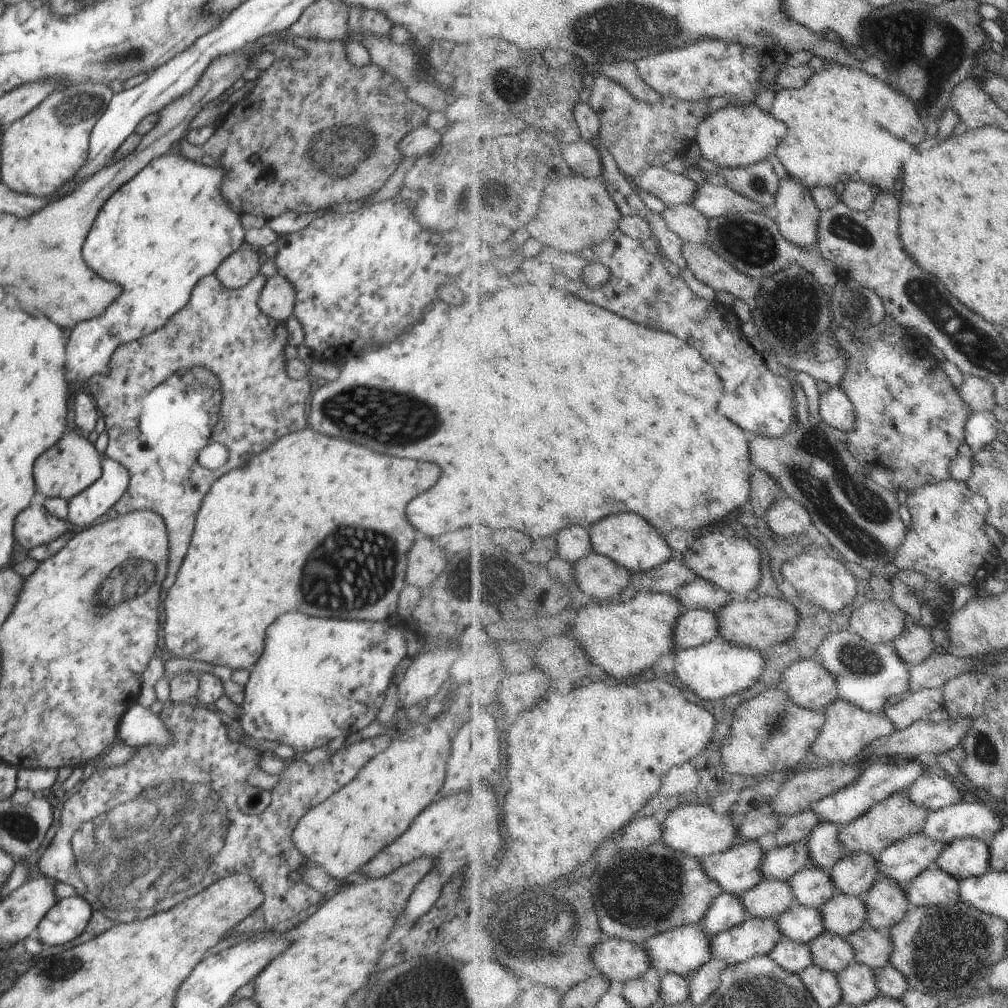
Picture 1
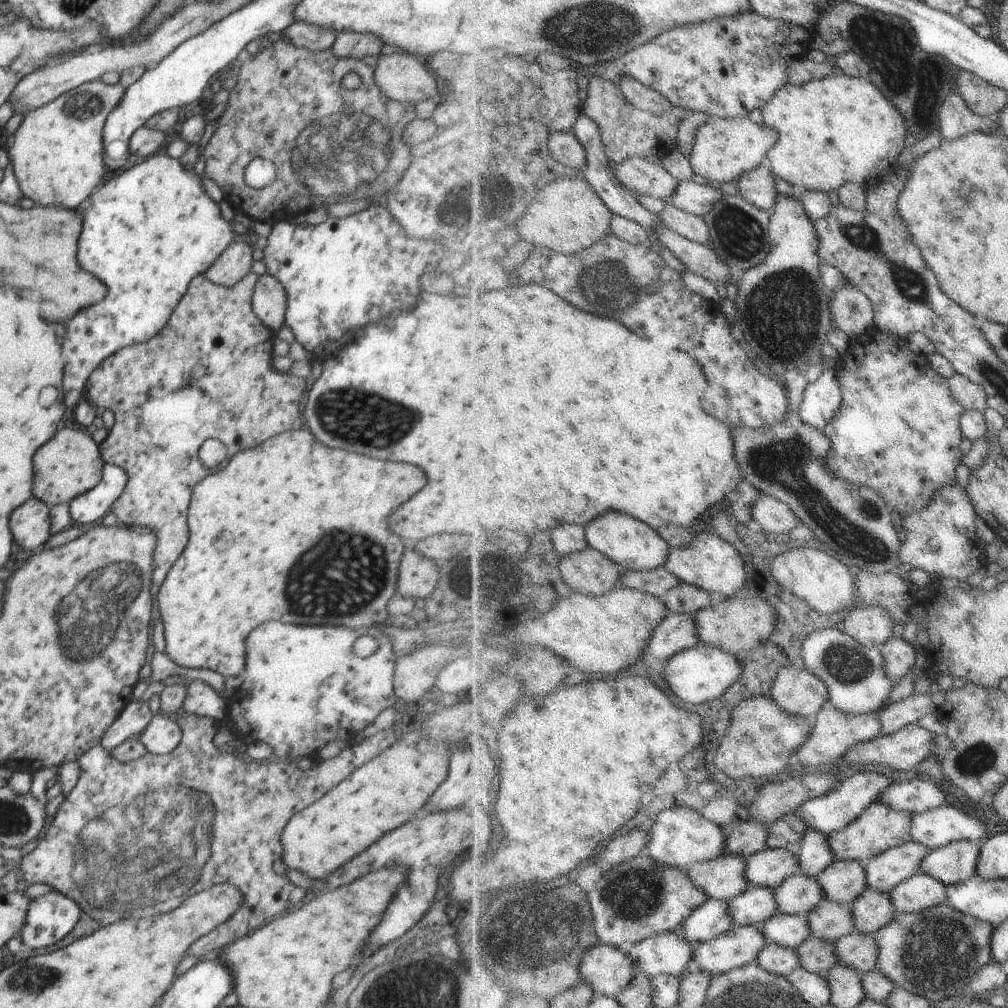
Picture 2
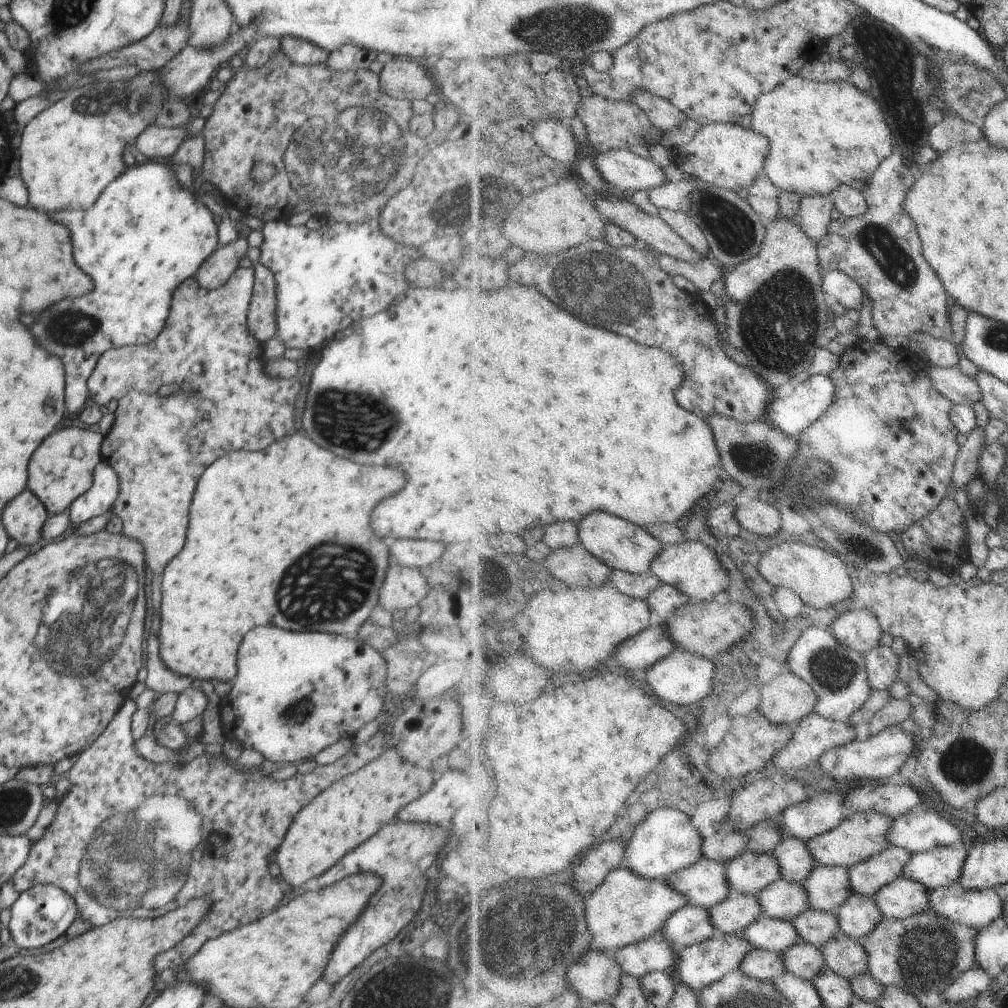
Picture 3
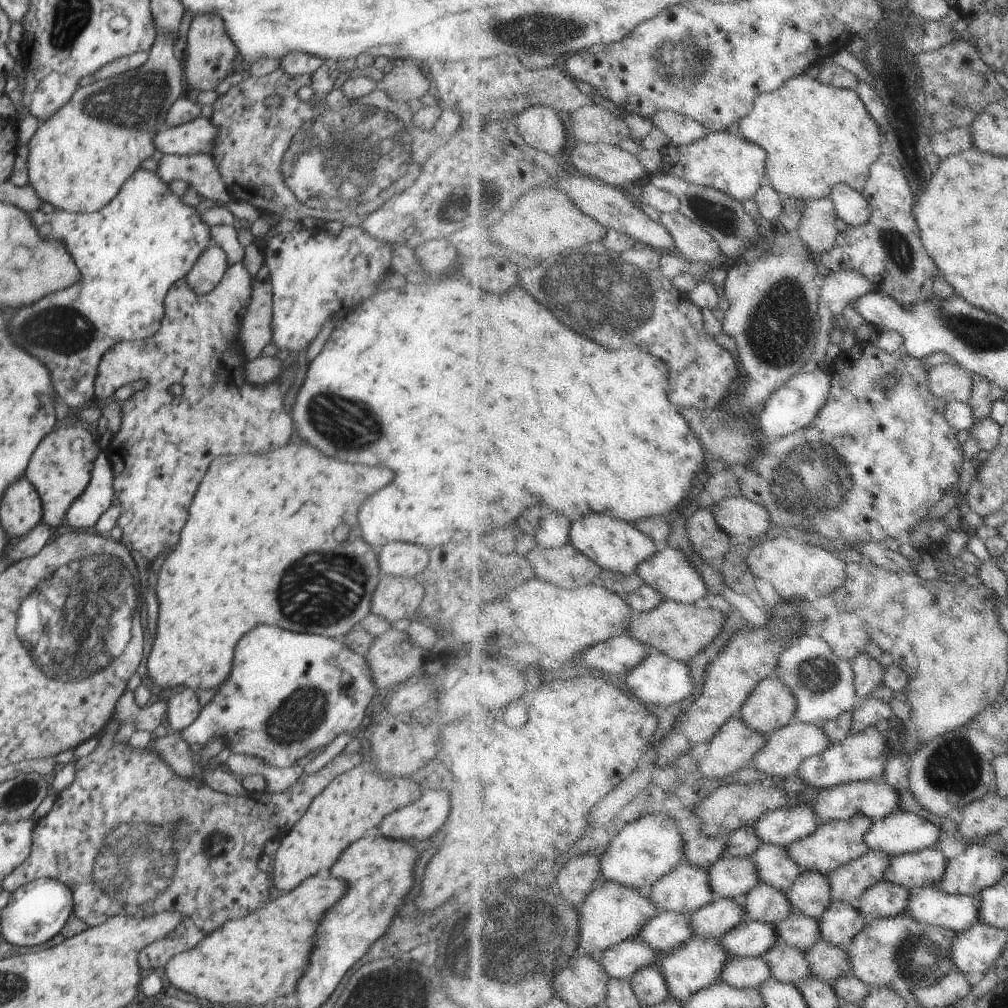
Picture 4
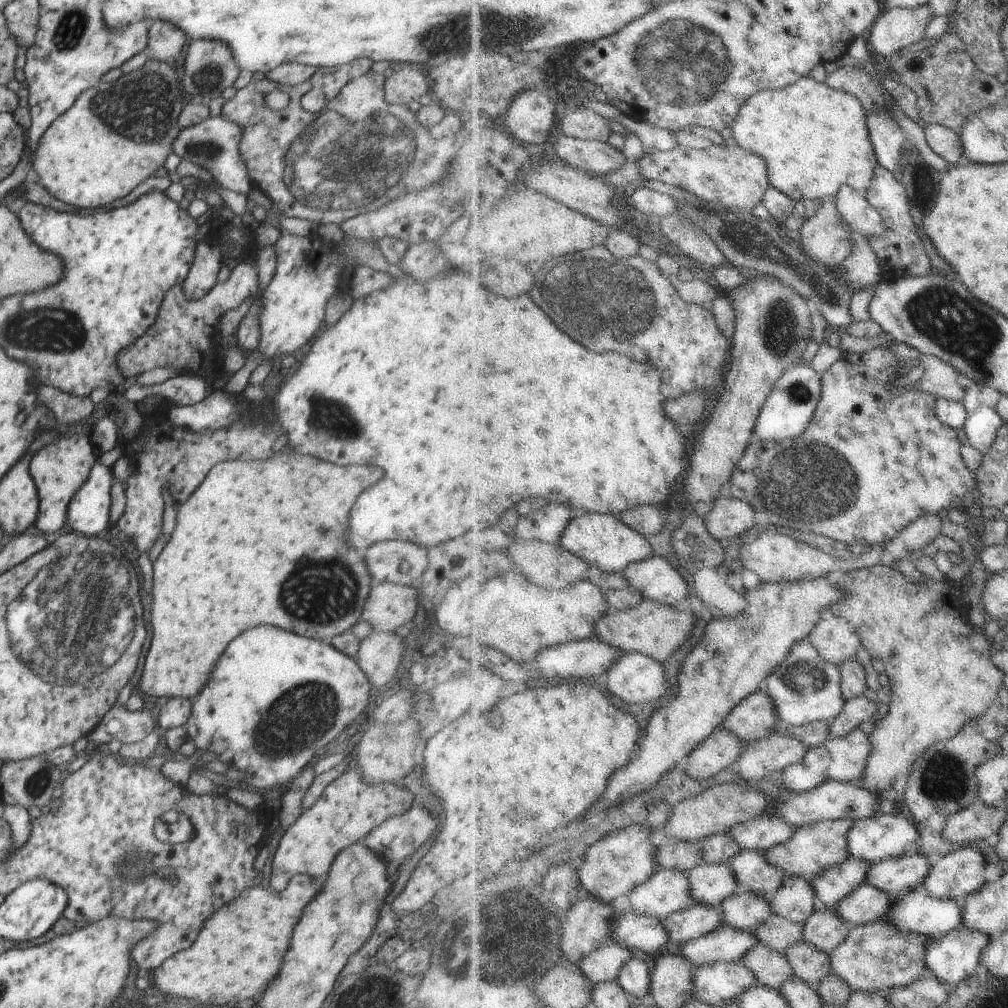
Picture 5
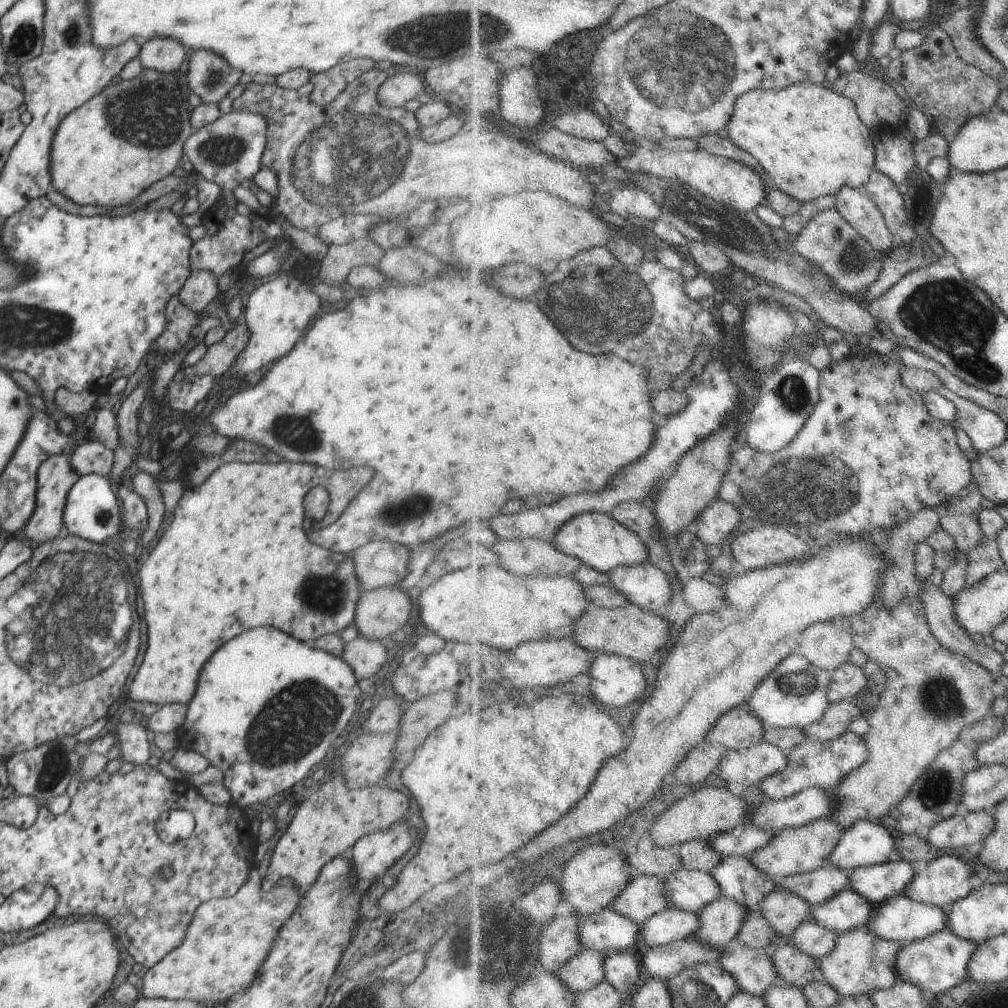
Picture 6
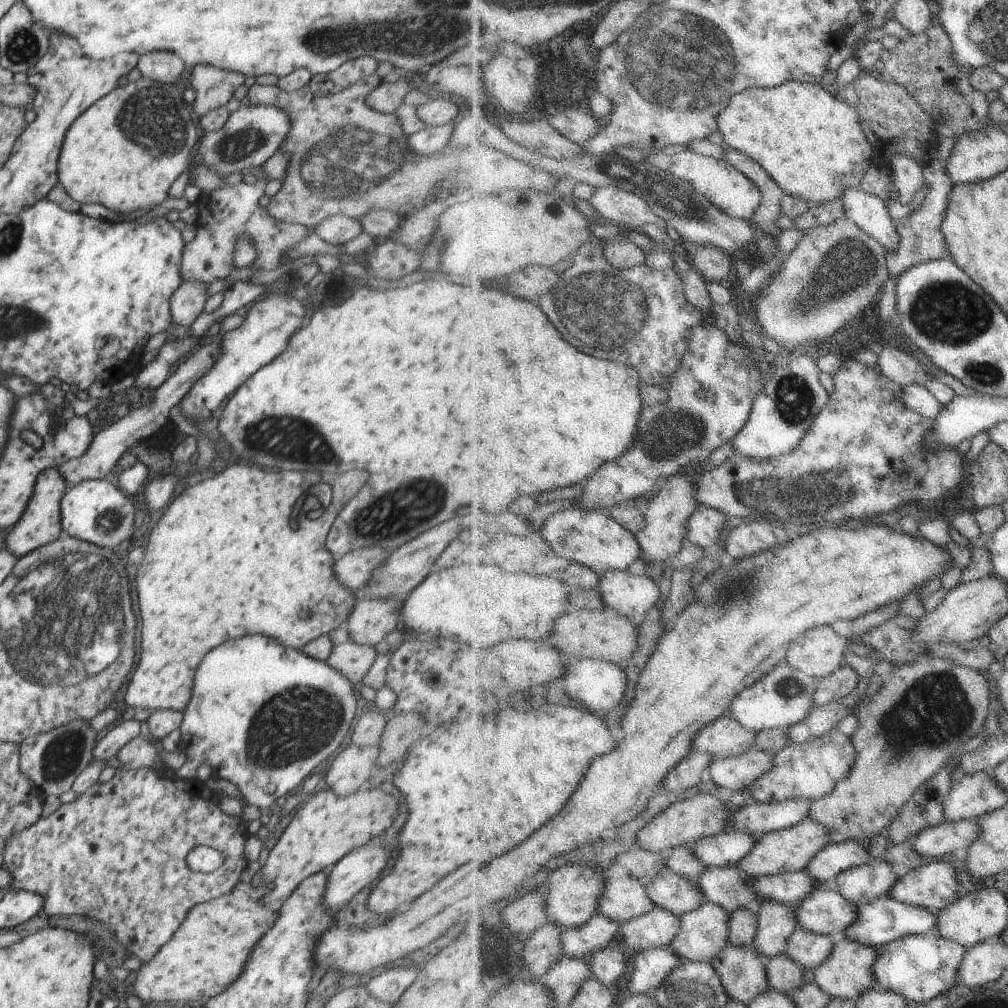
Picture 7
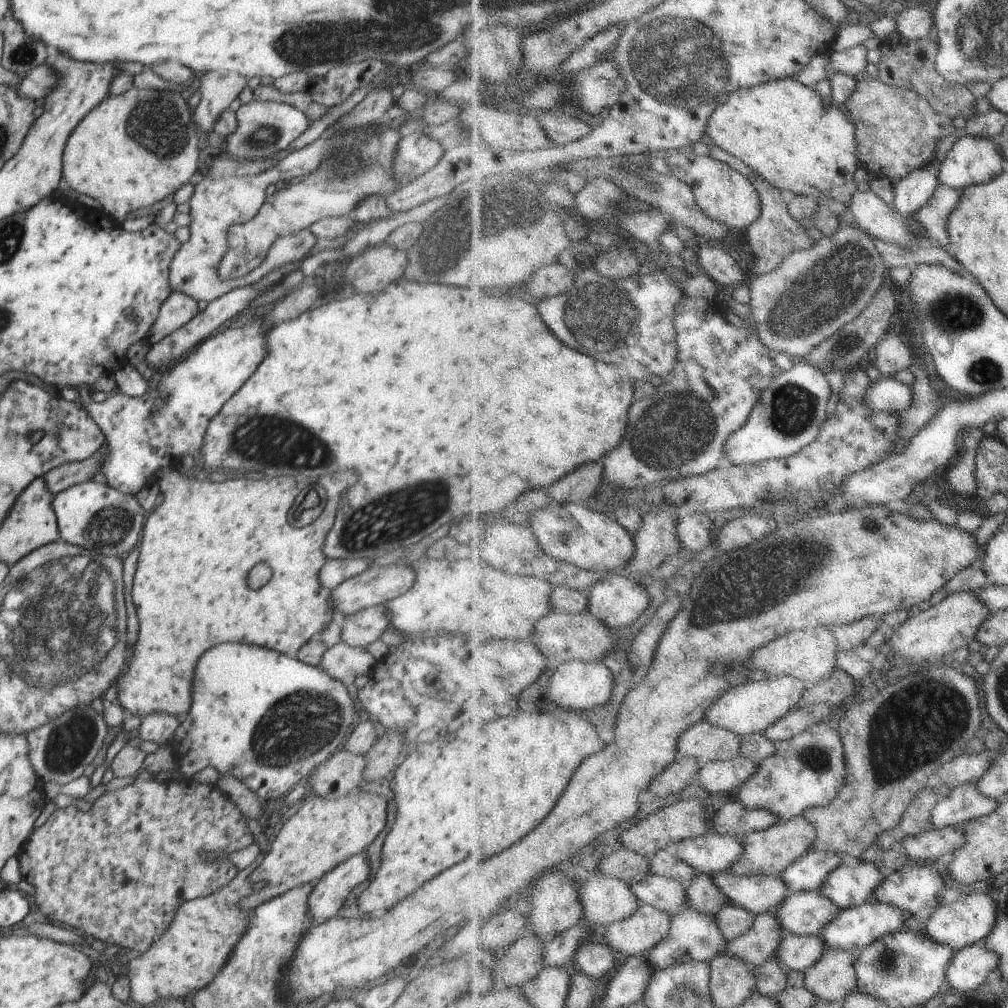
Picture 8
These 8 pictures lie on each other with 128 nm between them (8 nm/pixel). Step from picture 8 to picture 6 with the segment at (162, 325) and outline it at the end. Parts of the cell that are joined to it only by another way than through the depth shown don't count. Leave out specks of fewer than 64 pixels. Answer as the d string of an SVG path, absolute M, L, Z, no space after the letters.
M191 270L178 294L180 302L194 310L194 312L205 313L205 308L220 296L217 288L217 279L208 270Z

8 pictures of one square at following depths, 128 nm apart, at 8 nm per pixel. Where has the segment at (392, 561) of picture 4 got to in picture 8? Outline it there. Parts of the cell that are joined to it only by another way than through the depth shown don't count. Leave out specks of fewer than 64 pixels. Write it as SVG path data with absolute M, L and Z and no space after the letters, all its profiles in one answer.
M370 558L327 559L320 571L320 584L331 591L345 580L364 572L372 561Z

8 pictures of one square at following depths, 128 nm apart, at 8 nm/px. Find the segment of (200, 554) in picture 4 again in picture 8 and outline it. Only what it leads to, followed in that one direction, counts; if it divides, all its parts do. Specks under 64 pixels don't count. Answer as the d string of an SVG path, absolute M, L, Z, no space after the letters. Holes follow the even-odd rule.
M162 468L155 475L159 482L159 490L162 493L162 503L156 507L156 510L150 514L146 520L146 524L142 525L141 536L138 545L140 554L138 554L138 564L136 564L136 572L132 580L132 602L136 608L136 616L138 616L138 634L136 634L136 644L132 646L132 662L128 664L126 672L122 676L116 677L116 686L118 686L118 702L124 708L125 713L132 713L140 717L152 714L154 712L164 712L172 714L178 718L184 717L191 708L192 696L190 692L190 682L192 682L192 674L194 674L194 666L198 662L198 658L212 646L218 646L222 642L246 642L246 644L254 644L260 648L270 648L276 652L282 652L291 657L296 657L301 646L304 646L313 636L319 635L330 621L334 620L337 611L332 606L330 600L330 590L324 588L320 584L320 571L326 564L326 556L322 552L324 541L330 532L335 521L336 512L338 510L338 502L342 498L342 492L350 486L356 484L358 476L354 474L354 470L346 470L334 476L328 476L328 486L324 484L327 492L327 504L320 516L311 524L303 528L292 528L286 522L286 512L288 508L294 504L294 498L298 496L300 488L298 488L298 480L290 478L290 476L282 476L282 478L264 478L264 480L252 480L252 478L232 478L232 480L222 480L222 482L212 482L208 480L208 475L195 476L188 478L176 468ZM254 558L266 558L272 566L272 580L270 584L266 584L260 590L250 590L246 586L246 574L248 570L254 566Z

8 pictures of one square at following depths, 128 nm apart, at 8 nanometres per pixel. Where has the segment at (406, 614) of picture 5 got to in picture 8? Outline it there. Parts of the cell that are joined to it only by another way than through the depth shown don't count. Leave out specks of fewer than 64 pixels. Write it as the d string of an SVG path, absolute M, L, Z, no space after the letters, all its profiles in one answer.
M376 605L343 617L341 622L341 642L349 644L353 647L366 648L384 634L387 629L391 629L391 617L388 608L385 605Z

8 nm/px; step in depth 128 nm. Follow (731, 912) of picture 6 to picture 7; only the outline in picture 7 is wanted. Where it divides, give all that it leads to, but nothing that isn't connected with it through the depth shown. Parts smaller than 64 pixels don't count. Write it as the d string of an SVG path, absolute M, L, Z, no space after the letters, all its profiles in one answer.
M708 901L682 917L684 930L672 945L684 961L712 963L731 944L732 917L724 906Z

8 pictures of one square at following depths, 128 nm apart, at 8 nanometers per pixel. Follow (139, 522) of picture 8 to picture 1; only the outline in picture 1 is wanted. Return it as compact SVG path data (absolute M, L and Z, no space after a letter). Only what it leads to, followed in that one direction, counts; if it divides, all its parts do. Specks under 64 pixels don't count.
M104 456L100 478L68 501L71 527L88 528L106 518L108 510L122 498L129 485L129 472L118 461Z

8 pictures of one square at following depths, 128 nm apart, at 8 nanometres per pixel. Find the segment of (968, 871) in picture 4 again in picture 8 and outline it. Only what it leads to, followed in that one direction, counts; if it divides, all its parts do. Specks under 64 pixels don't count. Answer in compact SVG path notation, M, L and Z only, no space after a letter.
M915 863L887 877L875 900L894 904L906 912L906 918L912 918L942 892L942 886L942 878L932 866Z

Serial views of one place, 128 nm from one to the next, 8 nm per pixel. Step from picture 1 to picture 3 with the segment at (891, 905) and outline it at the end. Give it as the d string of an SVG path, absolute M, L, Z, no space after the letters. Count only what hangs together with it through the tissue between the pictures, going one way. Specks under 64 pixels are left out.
M858 893L853 894L837 913L842 933L858 940L872 934L886 917L876 897Z

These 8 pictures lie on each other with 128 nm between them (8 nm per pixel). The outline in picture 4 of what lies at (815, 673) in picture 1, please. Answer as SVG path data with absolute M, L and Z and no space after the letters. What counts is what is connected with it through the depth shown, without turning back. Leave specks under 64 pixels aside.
M775 675L766 678L746 701L740 716L754 730L774 736L795 722L800 708L798 694Z

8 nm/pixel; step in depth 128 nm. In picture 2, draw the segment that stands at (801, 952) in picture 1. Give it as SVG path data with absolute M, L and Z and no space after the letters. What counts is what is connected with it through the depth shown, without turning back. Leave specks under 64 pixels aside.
M771 943L766 947L758 962L764 970L788 978L804 966L802 956L798 954L798 949L788 948L788 946L776 943Z

